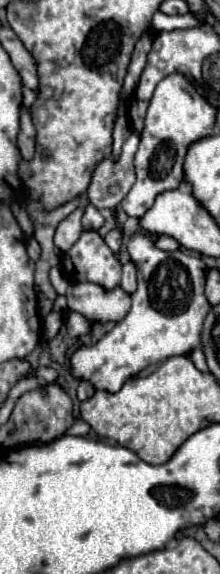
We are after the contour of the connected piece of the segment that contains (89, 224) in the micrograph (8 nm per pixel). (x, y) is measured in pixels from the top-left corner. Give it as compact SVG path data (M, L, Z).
M87 204L83 214L83 230L99 230L103 224L105 224L105 218L101 216L101 212L93 204Z

